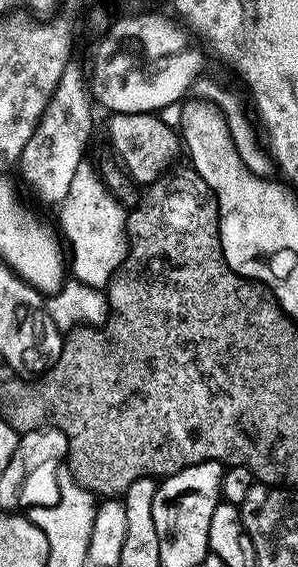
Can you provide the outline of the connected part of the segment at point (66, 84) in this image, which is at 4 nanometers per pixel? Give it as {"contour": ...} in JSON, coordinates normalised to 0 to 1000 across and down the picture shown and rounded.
{"contour":[[[232,116],[60,284],[60,298],[81,309],[84,321],[121,337],[128,351],[198,363],[221,349],[235,317],[285,280],[282,259],[309,240],[309,183],[315,176],[289,157],[289,134],[282,141],[255,116]]]}

